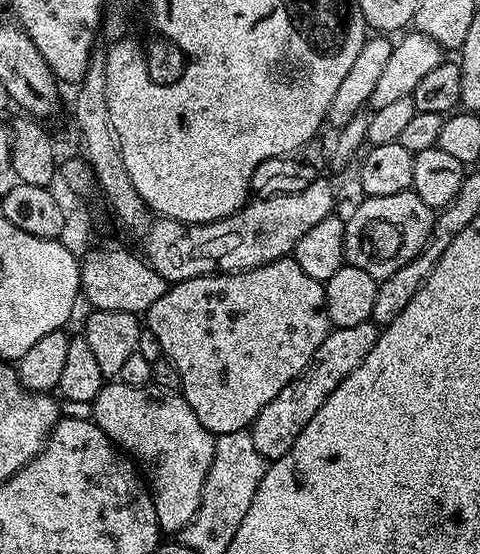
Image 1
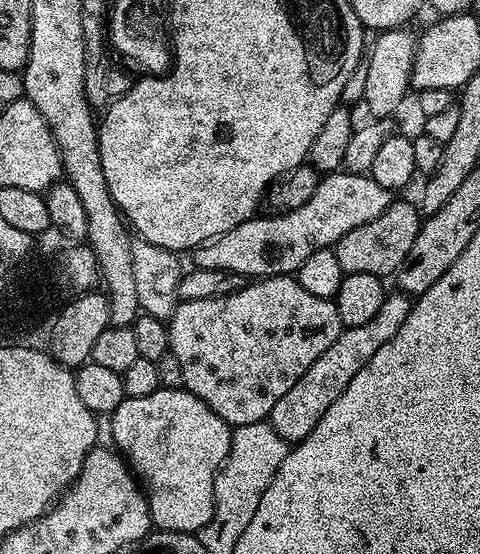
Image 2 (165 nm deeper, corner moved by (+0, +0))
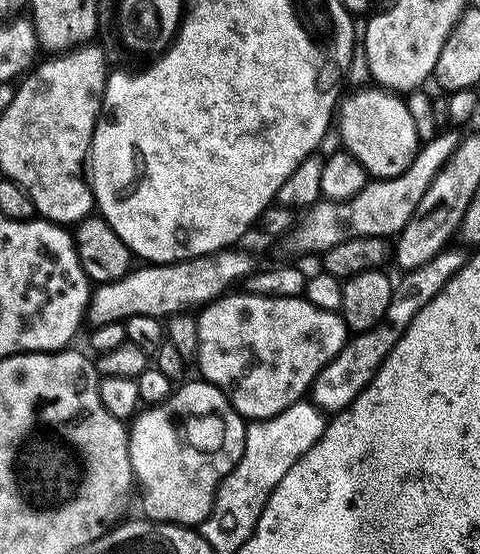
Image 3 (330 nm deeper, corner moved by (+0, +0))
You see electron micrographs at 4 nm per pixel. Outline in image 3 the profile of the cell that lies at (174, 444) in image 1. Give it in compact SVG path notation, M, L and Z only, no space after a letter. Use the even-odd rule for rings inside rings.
M203 378L195 379L181 383L172 395L167 396L160 404L137 411L128 428L132 474L138 488L144 491L143 515L161 524L203 524L214 506L220 481L226 478L226 474L230 474L230 470L234 470L234 466L242 458L246 442L246 421L234 410L226 394L222 394L218 386Z

